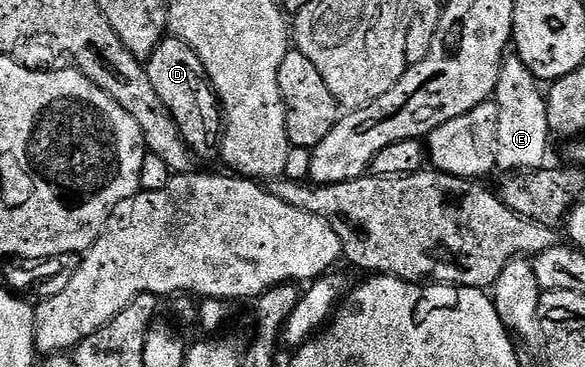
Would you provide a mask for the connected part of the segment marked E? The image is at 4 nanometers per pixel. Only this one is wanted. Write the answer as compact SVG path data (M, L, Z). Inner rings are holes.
M510 55L503 61L501 75L498 77L497 88L493 100L498 107L498 165L504 166L507 172L526 172L529 170L544 169L549 150L549 136L552 130L548 124L547 101L544 91L539 88L540 83L536 76L528 69L527 65L518 58L518 55Z

